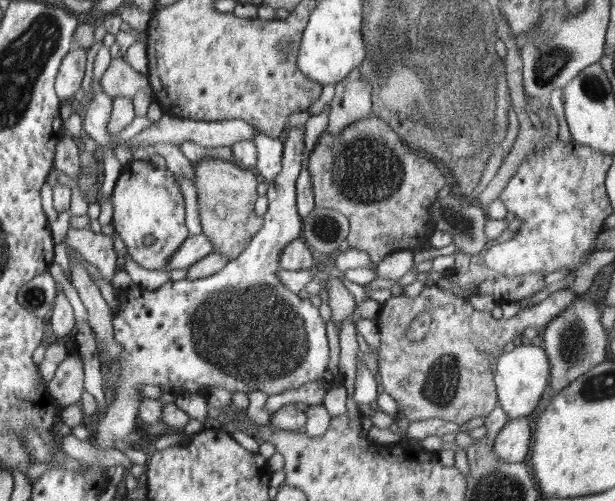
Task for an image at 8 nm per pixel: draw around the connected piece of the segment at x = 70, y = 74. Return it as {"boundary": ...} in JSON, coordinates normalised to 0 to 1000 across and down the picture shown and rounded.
{"boundary":[[[128,96],[115,98],[101,122],[93,162],[93,188],[102,202],[119,202],[125,182],[133,176],[141,132],[141,106]]]}

